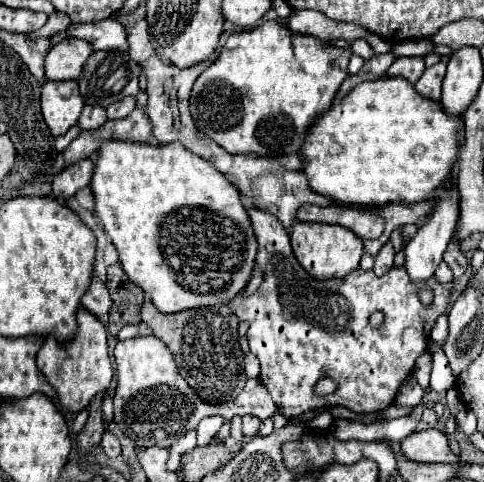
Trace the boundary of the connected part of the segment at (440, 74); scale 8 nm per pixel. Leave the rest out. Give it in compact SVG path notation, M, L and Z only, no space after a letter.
M438 62L430 68L424 70L424 76L416 82L416 92L432 102L440 102L440 94L442 94L442 80L446 74L446 64Z

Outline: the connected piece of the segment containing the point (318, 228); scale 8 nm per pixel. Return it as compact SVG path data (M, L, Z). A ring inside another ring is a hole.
M294 222L290 228L290 242L296 260L302 268L316 280L344 278L354 272L362 258L362 238L352 230L334 224L314 224L314 222Z

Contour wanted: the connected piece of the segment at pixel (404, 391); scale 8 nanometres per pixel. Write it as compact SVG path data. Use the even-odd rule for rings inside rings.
M408 376L408 380L400 386L396 396L396 406L418 406L422 402L424 390L418 386L414 376Z

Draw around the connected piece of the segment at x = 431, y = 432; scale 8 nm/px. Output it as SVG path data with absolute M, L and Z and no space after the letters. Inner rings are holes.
M426 428L410 434L406 440L400 442L402 452L406 458L416 462L460 462L460 458L450 450L448 438L438 428Z

